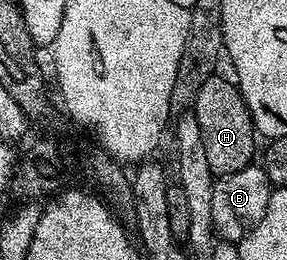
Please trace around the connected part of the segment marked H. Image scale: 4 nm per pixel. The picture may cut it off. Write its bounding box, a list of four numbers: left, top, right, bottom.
[192,77,255,175]

